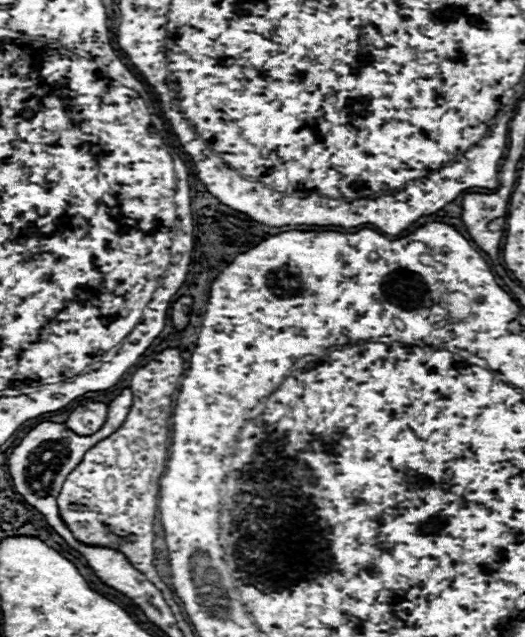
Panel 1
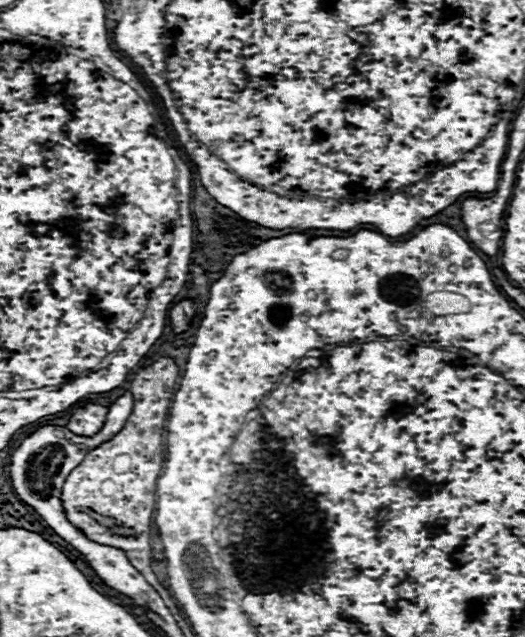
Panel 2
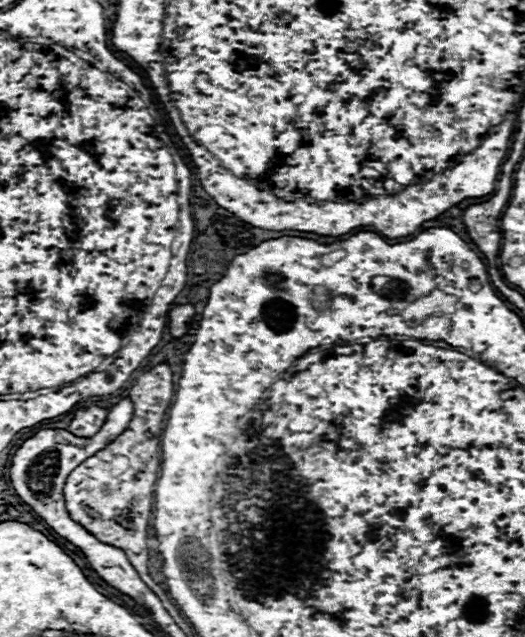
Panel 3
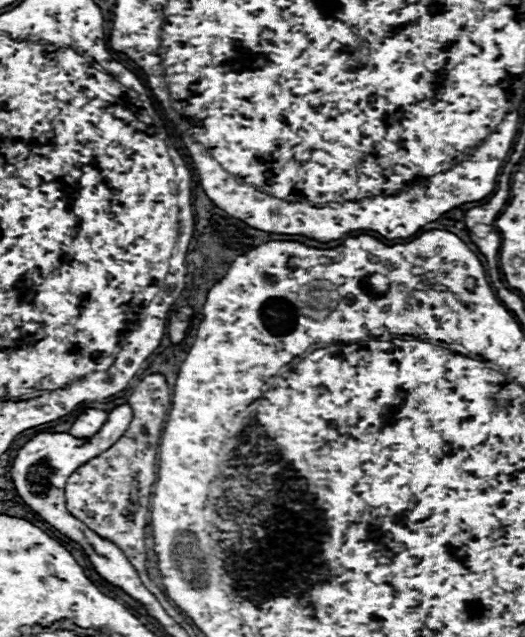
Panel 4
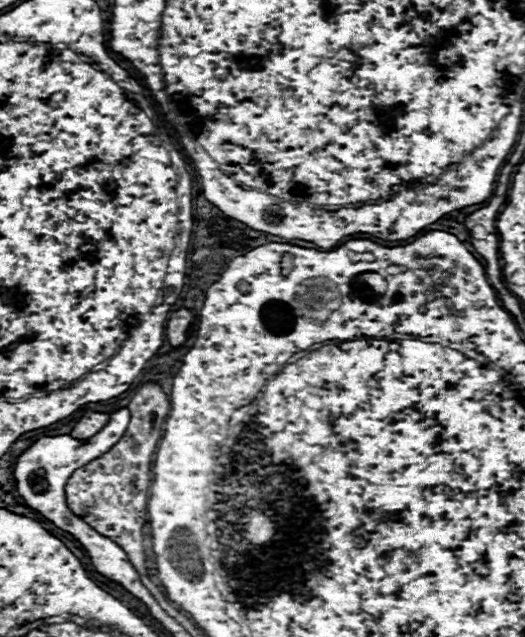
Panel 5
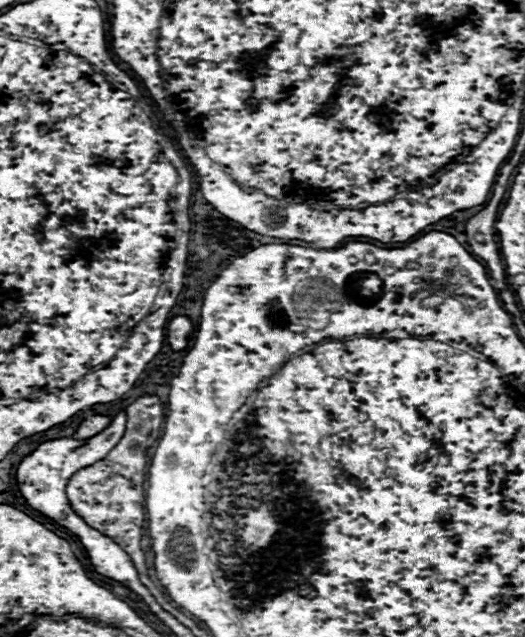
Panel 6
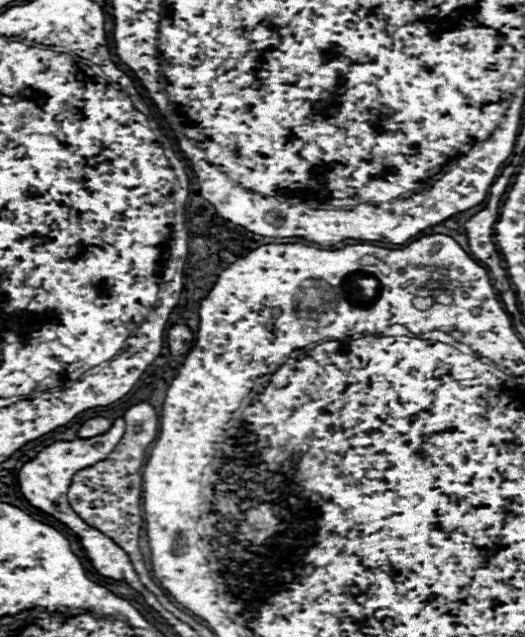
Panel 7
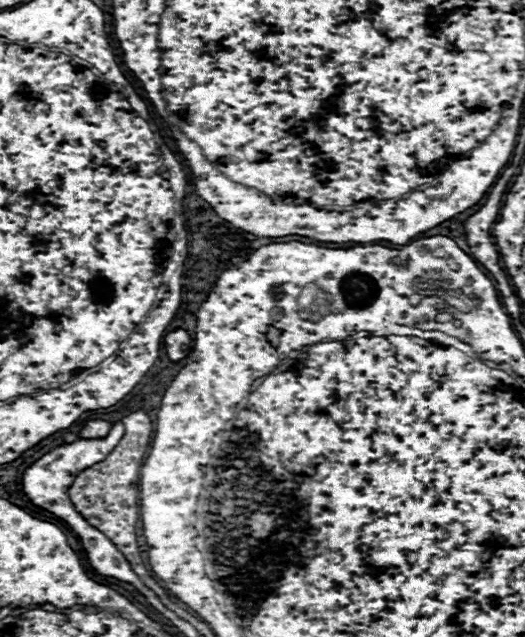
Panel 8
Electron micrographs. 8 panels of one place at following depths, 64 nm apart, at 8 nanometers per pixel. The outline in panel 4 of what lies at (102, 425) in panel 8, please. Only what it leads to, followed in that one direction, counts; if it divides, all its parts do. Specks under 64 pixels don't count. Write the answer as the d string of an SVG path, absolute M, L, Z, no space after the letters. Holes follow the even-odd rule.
M88 408L82 414L78 414L76 422L72 424L72 428L68 432L76 438L90 438L102 428L102 424L106 422L106 416L108 416L108 412L104 412L104 410Z

